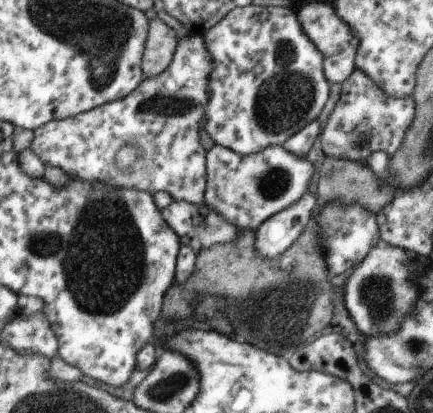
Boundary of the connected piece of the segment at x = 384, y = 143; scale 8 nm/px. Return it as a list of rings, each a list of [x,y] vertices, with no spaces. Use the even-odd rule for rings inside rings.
[[[354,70],[348,80],[342,83],[342,94],[322,134],[322,150],[325,156],[344,158],[366,163],[372,152],[386,152],[388,157],[400,148],[406,128],[412,124],[415,114],[415,102],[411,98],[395,99],[386,96],[372,80],[362,72]]]

